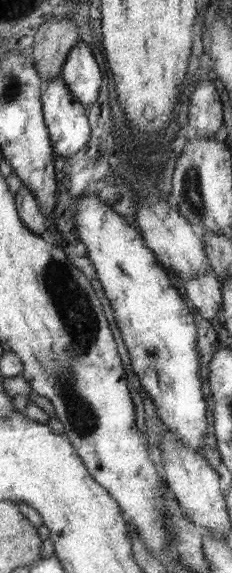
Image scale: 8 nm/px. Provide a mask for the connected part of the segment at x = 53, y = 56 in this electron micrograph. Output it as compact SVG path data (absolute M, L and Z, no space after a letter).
M51 16L37 30L34 37L31 58L36 62L40 77L46 83L61 72L69 55L79 39L79 28L68 17Z

